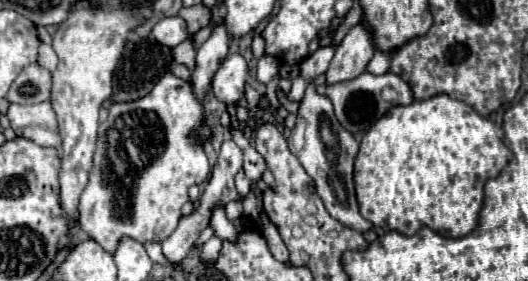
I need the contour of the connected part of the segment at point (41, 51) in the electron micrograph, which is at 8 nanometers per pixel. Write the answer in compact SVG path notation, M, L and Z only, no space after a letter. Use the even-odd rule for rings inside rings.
M42 44L38 48L38 64L42 68L46 68L48 72L54 72L54 68L58 64L58 56L56 56L56 52L54 52L54 48L50 44Z

